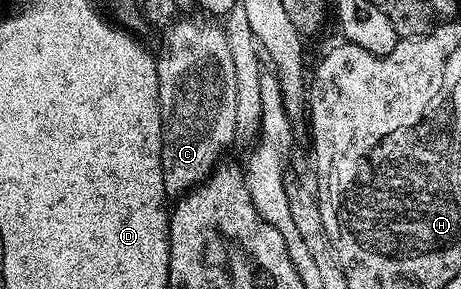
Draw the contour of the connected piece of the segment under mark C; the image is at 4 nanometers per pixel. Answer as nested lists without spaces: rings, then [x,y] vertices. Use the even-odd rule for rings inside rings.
[[[180,16],[166,30],[167,46],[155,63],[163,128],[161,163],[165,191],[171,199],[178,199],[194,185],[201,184],[235,140],[237,71],[233,71],[229,39],[225,39],[218,20],[200,16]]]

